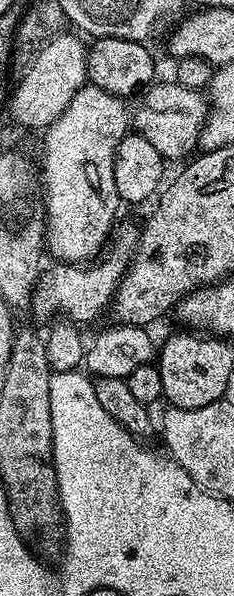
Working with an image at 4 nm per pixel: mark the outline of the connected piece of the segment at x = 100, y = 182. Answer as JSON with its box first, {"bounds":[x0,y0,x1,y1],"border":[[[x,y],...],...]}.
{"bounds":[41,84,129,263],"border":[[[86,84],[73,95],[73,103],[61,111],[57,120],[42,134],[43,165],[41,161],[41,185],[45,190],[45,245],[63,263],[87,263],[98,258],[113,236],[121,202],[115,186],[115,152],[121,139],[129,132],[128,102],[115,97],[101,87]]]}

